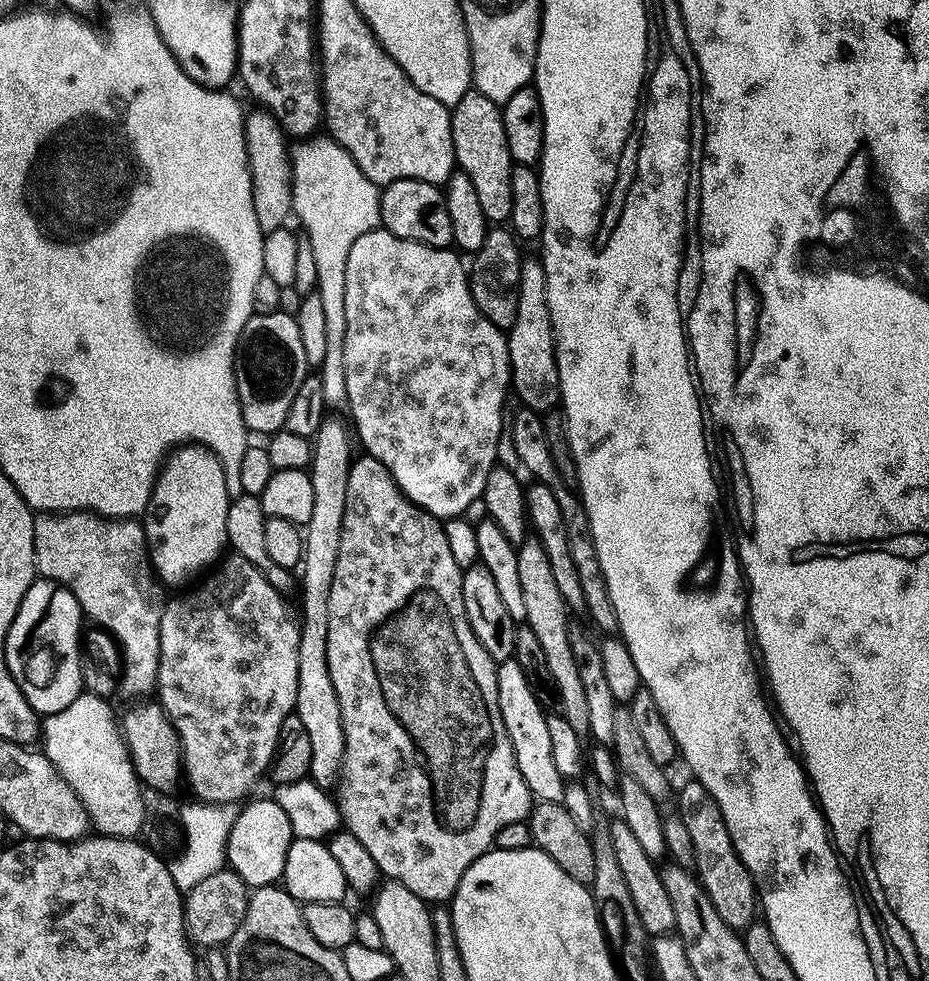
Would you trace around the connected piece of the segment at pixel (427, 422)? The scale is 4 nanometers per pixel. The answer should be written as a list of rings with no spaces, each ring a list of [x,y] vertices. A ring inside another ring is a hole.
[[[383,226],[356,239],[354,246],[350,246],[350,254],[346,258],[346,342],[344,343],[346,394],[348,395],[346,408],[347,411],[352,411],[351,423],[354,425],[355,435],[359,443],[360,440],[364,443],[363,451],[367,455],[378,458],[378,462],[382,462],[382,466],[390,470],[402,494],[406,494],[408,500],[413,500],[419,508],[437,518],[464,516],[467,508],[475,500],[477,503],[483,497],[486,477],[498,464],[496,459],[498,442],[500,436],[506,432],[504,399],[510,396],[512,382],[510,350],[505,329],[494,326],[494,322],[490,322],[478,310],[468,285],[469,273],[466,271],[466,264],[463,264],[459,258],[461,259],[451,247],[431,248],[422,242],[398,238],[386,231]]]

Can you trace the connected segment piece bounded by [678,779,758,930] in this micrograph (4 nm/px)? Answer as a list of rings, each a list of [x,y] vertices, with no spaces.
[[[692,779],[678,792],[680,808],[678,815],[690,833],[690,842],[694,842],[696,855],[695,875],[700,885],[706,890],[710,902],[714,902],[714,910],[718,910],[718,918],[726,922],[726,926],[743,930],[753,923],[758,916],[758,893],[756,882],[750,870],[738,858],[738,850],[734,850],[734,842],[730,838],[730,830],[726,830],[726,822],[722,818],[722,810],[718,810],[718,802],[702,786],[702,782]]]

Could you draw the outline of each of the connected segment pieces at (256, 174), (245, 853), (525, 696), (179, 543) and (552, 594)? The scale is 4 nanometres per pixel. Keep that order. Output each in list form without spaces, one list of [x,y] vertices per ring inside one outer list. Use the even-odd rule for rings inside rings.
[[[256,108],[256,111],[249,111],[244,119],[244,141],[247,148],[248,169],[251,172],[251,190],[254,198],[254,215],[258,218],[260,231],[267,234],[289,223],[292,211],[292,167],[289,160],[288,138],[281,127],[279,120],[271,112]]]
[[[275,798],[268,800],[256,800],[248,805],[237,815],[232,823],[232,834],[228,839],[228,850],[226,853],[226,864],[231,871],[237,873],[240,879],[248,885],[249,889],[265,888],[267,884],[276,884],[284,875],[286,866],[286,854],[290,850],[294,835],[292,833],[290,818],[286,816],[285,810]]]
[[[515,658],[499,661],[496,665],[496,681],[498,710],[502,710],[502,722],[506,726],[506,734],[510,734],[510,742],[514,746],[514,754],[524,781],[537,801],[561,803],[566,781],[558,774],[554,754],[550,754],[550,730],[546,730],[546,712],[545,709],[540,709],[541,697],[524,673],[523,663]]]
[[[182,444],[168,453],[160,474],[156,477],[152,500],[146,509],[148,520],[143,521],[144,539],[148,542],[148,554],[152,557],[153,569],[165,585],[187,585],[191,576],[198,575],[203,568],[211,569],[221,559],[225,551],[223,548],[228,544],[226,514],[229,503],[226,474],[222,470],[222,462],[212,451],[203,444]]]
[[[535,538],[525,539],[516,549],[518,558],[518,582],[522,585],[522,599],[526,618],[523,623],[534,630],[534,638],[538,638],[542,646],[542,654],[546,658],[546,667],[550,670],[552,688],[560,699],[559,711],[570,722],[570,726],[581,734],[588,732],[590,717],[586,707],[586,689],[582,687],[582,678],[578,674],[578,662],[574,662],[574,650],[570,646],[570,609],[564,603],[562,590],[558,590],[558,582],[554,582],[554,573],[550,570],[550,558],[540,541]]]

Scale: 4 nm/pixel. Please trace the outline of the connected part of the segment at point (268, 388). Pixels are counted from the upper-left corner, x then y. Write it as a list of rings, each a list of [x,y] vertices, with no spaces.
[[[273,310],[273,312],[257,311],[249,318],[244,327],[244,334],[240,337],[240,347],[236,353],[238,402],[242,406],[244,426],[249,433],[271,434],[281,431],[286,422],[286,414],[290,414],[294,394],[298,394],[298,386],[302,386],[302,382],[308,375],[310,375],[310,366],[306,362],[306,350],[302,350],[302,338],[298,338],[298,322],[295,316]]]

